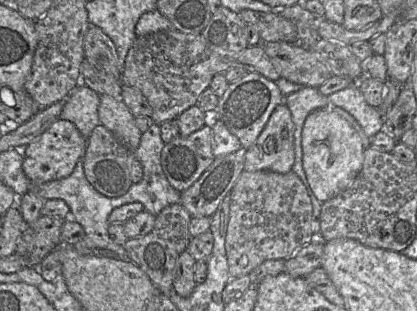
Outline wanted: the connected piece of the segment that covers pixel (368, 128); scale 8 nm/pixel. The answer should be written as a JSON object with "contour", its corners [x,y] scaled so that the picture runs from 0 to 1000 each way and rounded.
{"contour":[[[859,267],[796,299],[787,322],[791,338],[818,344],[839,363],[882,441],[892,444],[921,418],[921,386],[911,357],[880,331]]]}

